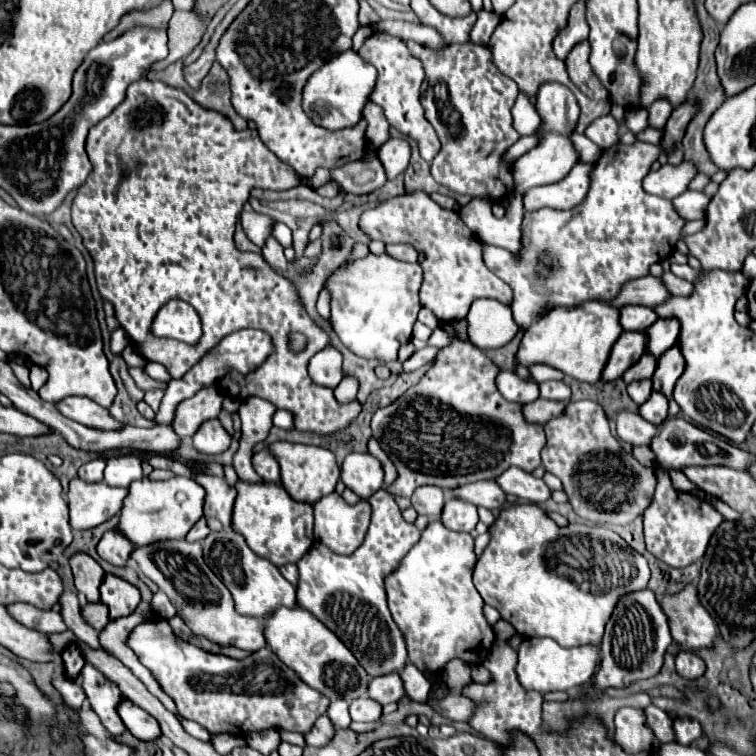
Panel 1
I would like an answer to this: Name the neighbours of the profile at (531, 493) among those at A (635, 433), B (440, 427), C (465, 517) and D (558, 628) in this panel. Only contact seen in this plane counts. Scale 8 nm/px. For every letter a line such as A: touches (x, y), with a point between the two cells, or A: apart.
A: apart
B: touches (505, 470)
C: apart
D: touches (531, 502)

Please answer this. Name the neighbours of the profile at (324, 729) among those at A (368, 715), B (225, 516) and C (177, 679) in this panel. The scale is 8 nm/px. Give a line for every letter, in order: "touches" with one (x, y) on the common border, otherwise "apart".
A: apart
B: apart
C: touches (314, 723)

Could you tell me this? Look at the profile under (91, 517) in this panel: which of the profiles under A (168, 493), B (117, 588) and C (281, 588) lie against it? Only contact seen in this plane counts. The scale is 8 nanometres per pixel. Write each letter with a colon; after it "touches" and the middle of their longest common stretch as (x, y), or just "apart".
A: touches (124, 499)
B: apart
C: apart

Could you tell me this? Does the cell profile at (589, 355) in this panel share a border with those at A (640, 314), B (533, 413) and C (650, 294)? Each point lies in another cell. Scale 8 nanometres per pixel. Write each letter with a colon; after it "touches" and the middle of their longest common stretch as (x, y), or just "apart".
A: touches (619, 320)
B: apart
C: touches (614, 306)

